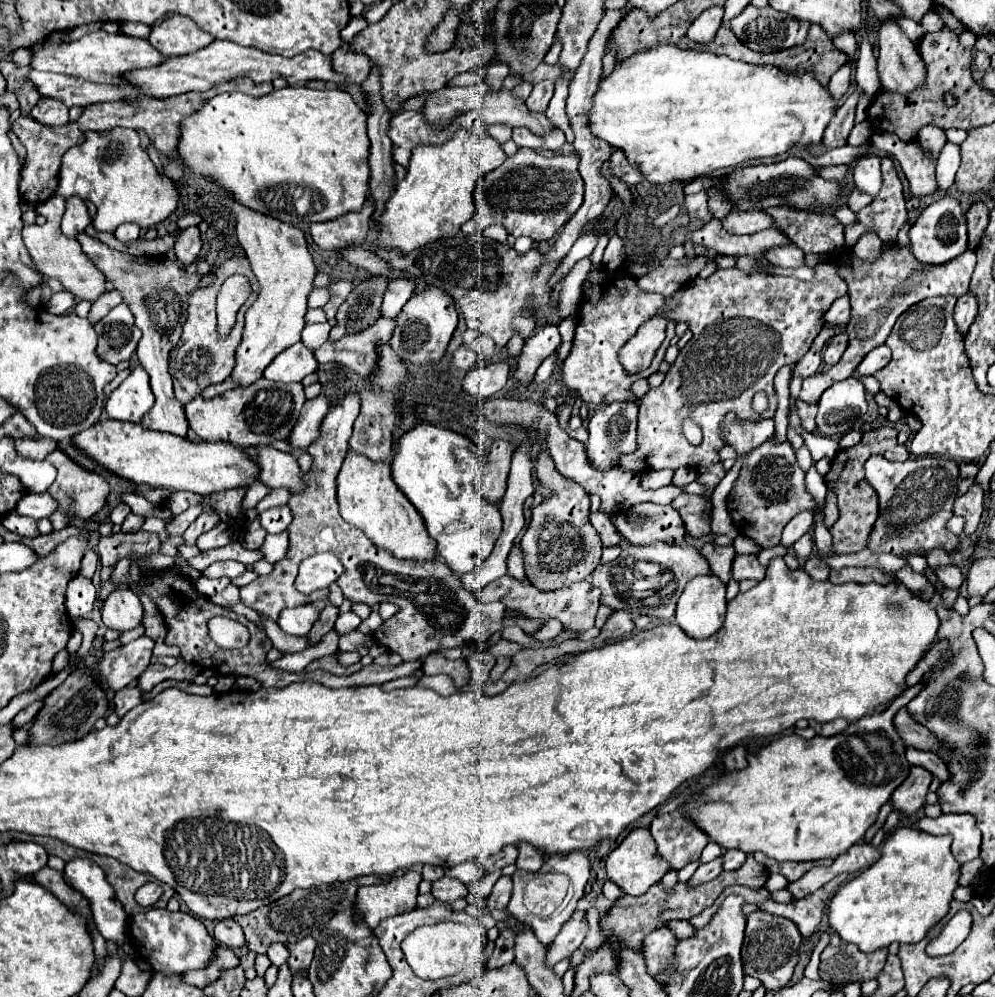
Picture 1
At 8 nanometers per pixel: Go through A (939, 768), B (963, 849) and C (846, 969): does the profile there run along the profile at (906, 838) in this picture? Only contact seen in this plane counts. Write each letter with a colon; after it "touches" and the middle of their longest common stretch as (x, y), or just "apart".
A: apart
B: touches (943, 835)
C: touches (861, 949)

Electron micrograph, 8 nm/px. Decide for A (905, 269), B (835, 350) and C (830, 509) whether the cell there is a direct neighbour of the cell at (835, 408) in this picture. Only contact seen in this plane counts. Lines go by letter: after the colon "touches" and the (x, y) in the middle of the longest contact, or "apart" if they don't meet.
A: touches (833, 383)
B: apart
C: apart

